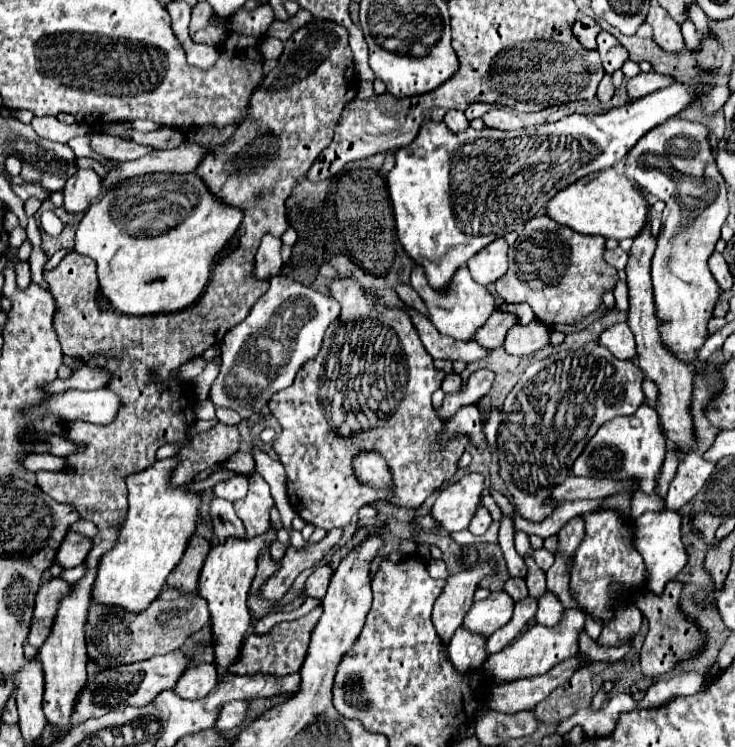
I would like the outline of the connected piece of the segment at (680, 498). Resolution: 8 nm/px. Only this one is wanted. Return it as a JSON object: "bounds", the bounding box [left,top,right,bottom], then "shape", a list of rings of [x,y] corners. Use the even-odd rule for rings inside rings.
{"bounds":[666,453,716,511],"shape":[[[688,453],[678,465],[678,473],[670,483],[670,491],[666,495],[666,507],[672,511],[678,511],[682,505],[686,505],[708,481],[708,477],[714,473],[716,463],[706,461],[698,453]]]}

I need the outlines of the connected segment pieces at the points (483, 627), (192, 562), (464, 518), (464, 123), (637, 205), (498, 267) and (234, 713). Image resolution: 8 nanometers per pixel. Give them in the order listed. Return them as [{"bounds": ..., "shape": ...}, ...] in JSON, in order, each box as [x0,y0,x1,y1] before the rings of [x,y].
[{"bounds":[464,591,514,637],"shape":[[[494,591],[488,599],[476,601],[464,619],[464,627],[490,637],[512,617],[514,599],[506,591]]]},{"bounds":[166,535,212,593],"shape":[[[194,535],[182,557],[182,563],[178,563],[178,567],[174,567],[174,573],[168,575],[166,583],[170,587],[176,587],[182,593],[196,593],[200,569],[202,569],[202,563],[206,561],[206,555],[210,553],[210,547],[212,547],[210,541]]]},{"bounds":[430,473,484,533],"shape":[[[466,473],[462,479],[442,489],[430,515],[440,521],[440,529],[446,533],[462,531],[470,525],[474,513],[478,511],[482,493],[484,477],[480,473]]]},{"bounds":[444,111,468,133],"shape":[[[450,111],[446,117],[444,117],[444,123],[454,131],[454,133],[462,133],[464,129],[468,129],[468,119],[462,111]]]},{"bounds":[548,169,650,239],"shape":[[[616,169],[598,171],[586,175],[572,183],[570,187],[562,189],[556,197],[548,201],[548,215],[582,235],[602,235],[606,239],[634,239],[648,223],[650,205],[646,201],[644,191],[630,181],[628,177],[620,175]]]},{"bounds":[468,239,508,285],"shape":[[[496,239],[468,261],[470,275],[480,285],[496,283],[508,271],[508,245],[504,239]]]},{"bounds":[216,701,250,731],"shape":[[[230,701],[226,703],[226,707],[222,707],[222,713],[216,721],[216,729],[218,731],[228,731],[238,727],[240,723],[244,723],[246,715],[250,711],[250,705],[246,701]]]}]

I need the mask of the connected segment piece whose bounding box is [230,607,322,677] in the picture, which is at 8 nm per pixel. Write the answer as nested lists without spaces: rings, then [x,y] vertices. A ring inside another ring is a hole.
[[[322,607],[312,609],[308,615],[296,619],[296,621],[284,621],[274,625],[266,635],[256,635],[252,633],[250,637],[246,637],[244,647],[242,647],[242,659],[230,667],[230,673],[234,675],[274,675],[274,677],[282,677],[282,675],[292,675],[298,673],[304,657],[306,657],[306,649],[310,643],[310,633],[314,629],[314,625],[318,623],[318,617],[322,615]]]

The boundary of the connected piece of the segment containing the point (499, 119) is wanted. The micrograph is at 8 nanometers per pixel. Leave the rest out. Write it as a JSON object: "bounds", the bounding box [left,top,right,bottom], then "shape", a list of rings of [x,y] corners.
{"bounds":[482,109,522,131],"shape":[[[494,109],[494,111],[488,111],[484,117],[482,117],[484,125],[490,127],[490,129],[504,129],[504,131],[512,131],[512,129],[522,129],[522,121],[516,117],[516,113],[512,109]]]}

